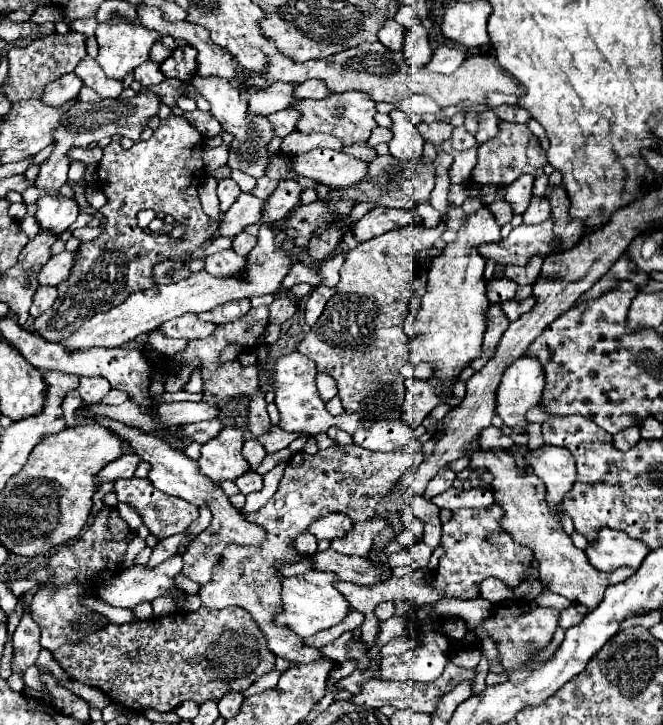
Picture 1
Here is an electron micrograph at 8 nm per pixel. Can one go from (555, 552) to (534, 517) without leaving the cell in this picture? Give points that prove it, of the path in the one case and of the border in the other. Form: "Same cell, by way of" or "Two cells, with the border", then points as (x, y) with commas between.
Same cell, by way of (542, 534)

